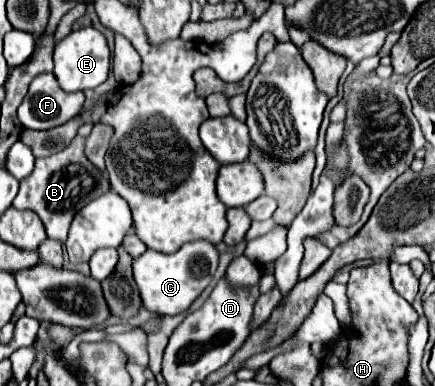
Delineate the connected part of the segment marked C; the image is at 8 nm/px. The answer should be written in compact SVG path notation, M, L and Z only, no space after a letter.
M204 240L188 242L174 254L160 254L156 250L146 250L132 264L134 280L140 288L142 304L156 314L180 314L190 308L190 304L202 294L202 290L210 284L218 266L218 252L212 244Z

